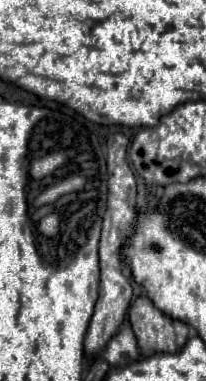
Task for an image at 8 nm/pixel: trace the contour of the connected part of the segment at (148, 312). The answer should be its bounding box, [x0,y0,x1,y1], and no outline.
[129,295,189,355]

